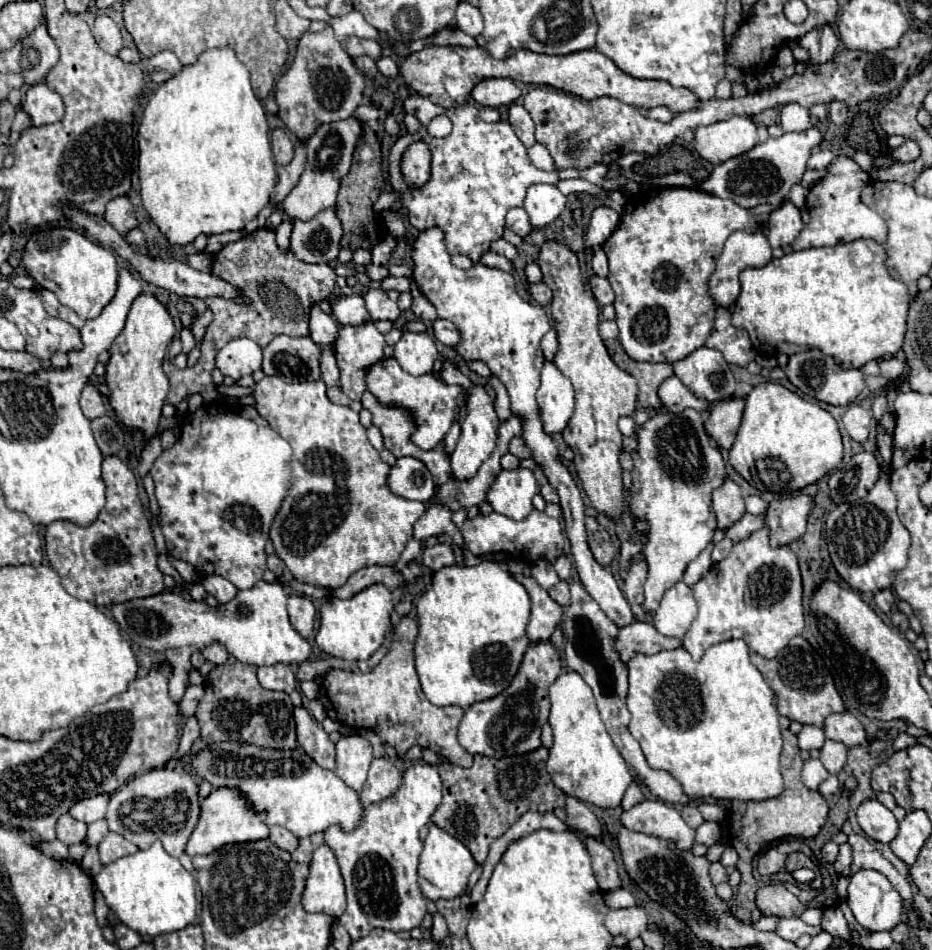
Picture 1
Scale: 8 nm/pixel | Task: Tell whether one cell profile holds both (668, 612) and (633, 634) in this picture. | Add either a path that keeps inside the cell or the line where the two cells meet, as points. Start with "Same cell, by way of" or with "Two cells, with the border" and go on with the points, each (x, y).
Two cells, with the border (651, 622), (654, 625), (654, 628), (657, 629), (657, 631), (661, 633), (662, 636), (665, 635), (665, 637), (674, 637), (681, 640)

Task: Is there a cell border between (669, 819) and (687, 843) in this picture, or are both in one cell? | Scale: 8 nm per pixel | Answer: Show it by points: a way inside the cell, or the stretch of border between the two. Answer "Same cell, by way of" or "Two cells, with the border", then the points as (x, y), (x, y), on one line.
Same cell, by way of (687, 838)

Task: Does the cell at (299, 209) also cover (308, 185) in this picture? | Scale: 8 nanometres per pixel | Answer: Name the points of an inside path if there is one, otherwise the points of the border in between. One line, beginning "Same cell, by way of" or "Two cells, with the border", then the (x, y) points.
Same cell, by way of (307, 198)

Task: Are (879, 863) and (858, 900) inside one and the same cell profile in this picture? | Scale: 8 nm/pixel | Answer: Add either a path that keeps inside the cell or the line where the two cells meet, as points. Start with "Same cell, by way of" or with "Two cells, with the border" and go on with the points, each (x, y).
Two cells, with the border (852, 873), (856, 873), (861, 869), (879, 871), (879, 873), (882, 873), (889, 879), (893, 887), (901, 894), (905, 908)

